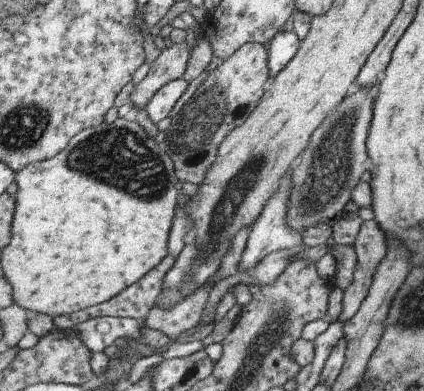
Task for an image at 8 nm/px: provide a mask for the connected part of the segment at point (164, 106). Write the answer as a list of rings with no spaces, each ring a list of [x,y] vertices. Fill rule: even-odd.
[[[179,78],[166,83],[157,91],[145,107],[145,111],[153,123],[159,123],[161,119],[172,115],[171,109],[177,103],[177,99],[185,93],[188,83],[185,78]]]

